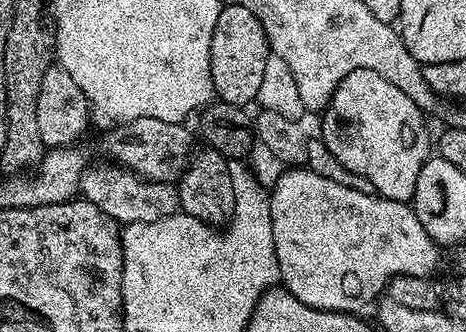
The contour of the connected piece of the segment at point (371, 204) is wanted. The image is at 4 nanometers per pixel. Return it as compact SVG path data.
M294 166L275 182L270 192L274 241L281 283L304 306L325 312L361 313L389 289L395 278L430 278L438 268L439 245L420 226L413 207L370 190L344 186L316 174L309 166Z

